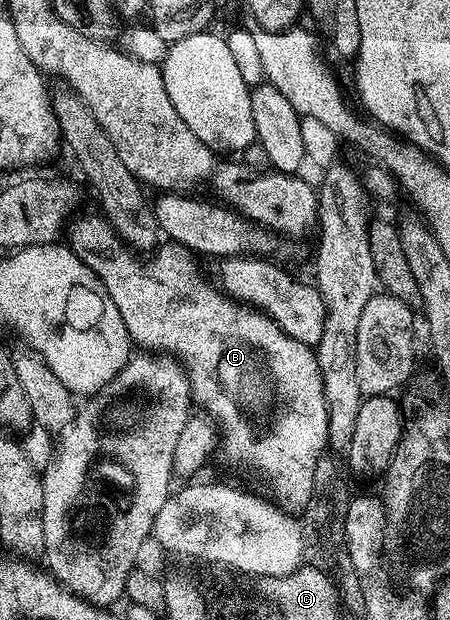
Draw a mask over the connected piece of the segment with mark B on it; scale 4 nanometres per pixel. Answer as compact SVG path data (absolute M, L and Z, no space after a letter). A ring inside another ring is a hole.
M96 212L96 214L87 214L84 218L78 218L76 217L70 223L69 229L66 231L66 245L70 246L71 251L92 270L97 276L97 280L101 280L101 284L105 284L105 292L109 292L109 300L113 300L113 304L117 304L117 312L121 312L121 320L125 320L125 328L129 332L132 343L147 352L166 352L168 355L177 356L188 374L188 379L191 381L191 397L194 405L196 407L207 406L206 413L214 419L216 426L221 431L221 450L228 454L228 460L240 462L243 466L252 466L255 470L259 469L271 481L272 495L270 494L270 497L274 499L280 509L294 516L299 514L298 510L306 511L311 505L315 471L321 465L319 453L328 449L327 401L325 400L321 370L315 359L314 349L293 340L262 310L242 305L236 302L235 299L227 297L222 290L212 285L208 279L207 283L199 275L199 266L195 263L198 262L196 255L192 254L189 248L185 248L179 242L164 241L161 249L152 253L148 257L152 258L146 262L143 259L146 257L140 256L136 251L132 250L120 238L119 233L111 227L111 223L107 221L102 213Z

